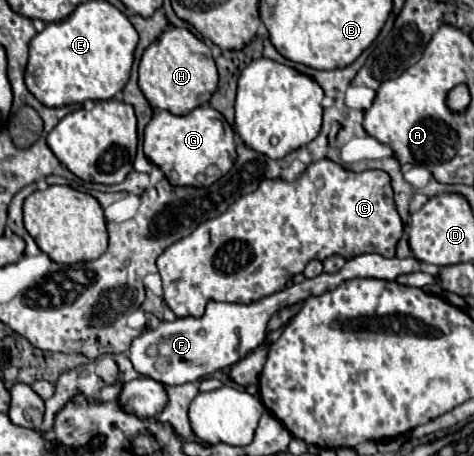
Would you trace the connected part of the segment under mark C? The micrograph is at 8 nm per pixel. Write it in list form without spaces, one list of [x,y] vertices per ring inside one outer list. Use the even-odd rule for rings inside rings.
[[[324,158],[310,164],[304,174],[292,182],[268,180],[252,194],[238,198],[228,210],[216,218],[202,222],[190,236],[168,246],[156,260],[162,276],[162,298],[178,316],[200,316],[208,300],[218,302],[256,302],[286,288],[286,282],[304,270],[310,260],[324,260],[340,254],[354,258],[376,252],[386,258],[396,256],[396,244],[402,238],[402,220],[394,206],[394,194],[388,174],[382,170],[350,172],[340,164]]]

